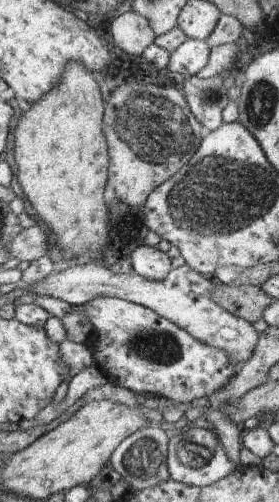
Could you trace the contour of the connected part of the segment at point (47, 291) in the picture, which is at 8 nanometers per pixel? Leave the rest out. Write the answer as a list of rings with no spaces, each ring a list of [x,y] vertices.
[[[92,261],[83,265],[73,265],[61,272],[53,271],[47,279],[33,285],[24,285],[24,289],[32,295],[61,299],[70,306],[85,305],[97,296],[107,296],[119,297],[149,307],[157,315],[167,318],[193,335],[195,339],[223,351],[233,365],[241,367],[254,356],[260,333],[256,331],[254,323],[225,311],[213,301],[215,284],[214,278],[199,274],[187,264],[172,268],[165,279],[151,281],[133,270],[129,273],[115,273],[104,266],[99,267]]]

